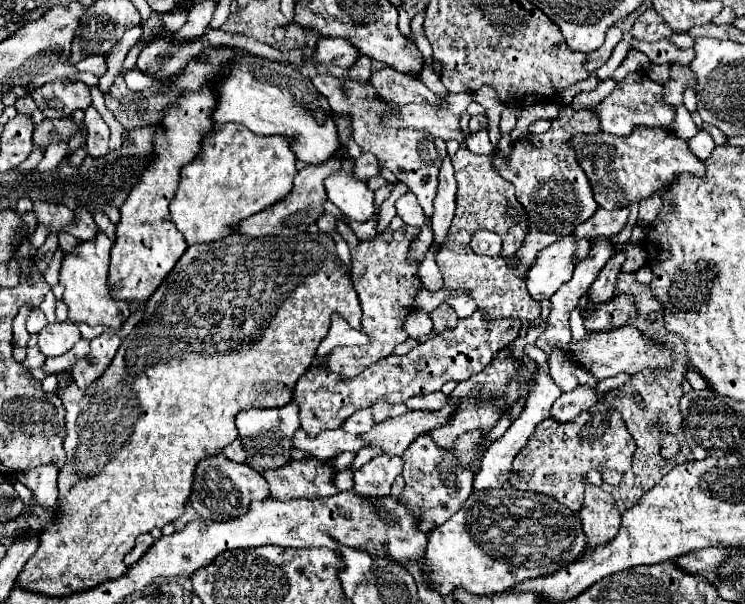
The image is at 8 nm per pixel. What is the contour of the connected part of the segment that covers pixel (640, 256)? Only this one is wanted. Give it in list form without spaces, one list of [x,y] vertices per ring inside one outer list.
[[[623,246],[623,250],[625,250],[623,270],[635,272],[647,262],[647,250],[643,246]]]

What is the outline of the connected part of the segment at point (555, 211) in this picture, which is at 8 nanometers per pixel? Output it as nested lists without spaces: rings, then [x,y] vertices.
[[[561,110],[559,116],[551,120],[551,128],[545,134],[527,134],[523,140],[513,142],[509,156],[501,152],[493,154],[493,168],[515,186],[517,200],[529,214],[529,234],[517,254],[521,274],[531,268],[539,250],[565,234],[573,234],[575,226],[583,224],[597,210],[589,180],[577,164],[575,152],[567,146],[567,140],[577,132],[599,132],[599,118],[589,110]]]

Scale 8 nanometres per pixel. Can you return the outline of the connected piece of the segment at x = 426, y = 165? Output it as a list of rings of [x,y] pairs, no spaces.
[[[317,74],[311,78],[315,88],[329,100],[329,106],[337,114],[349,114],[351,126],[353,126],[353,140],[361,146],[363,152],[371,152],[377,156],[379,164],[395,174],[397,180],[409,186],[409,190],[417,196],[421,208],[427,214],[427,220],[431,220],[433,214],[433,198],[437,190],[437,176],[439,176],[439,166],[443,158],[447,156],[445,152],[445,142],[427,134],[427,132],[415,132],[415,130],[391,130],[381,126],[381,114],[389,108],[389,102],[385,102],[377,90],[367,84],[357,84],[349,82],[347,90],[341,90],[341,78],[333,78],[329,74]]]

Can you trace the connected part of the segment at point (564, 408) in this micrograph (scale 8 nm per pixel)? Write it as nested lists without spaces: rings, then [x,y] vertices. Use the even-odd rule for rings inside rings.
[[[577,386],[575,390],[563,394],[551,408],[551,416],[555,420],[567,422],[573,420],[579,412],[591,408],[595,402],[603,400],[607,392],[599,392],[597,386]]]

